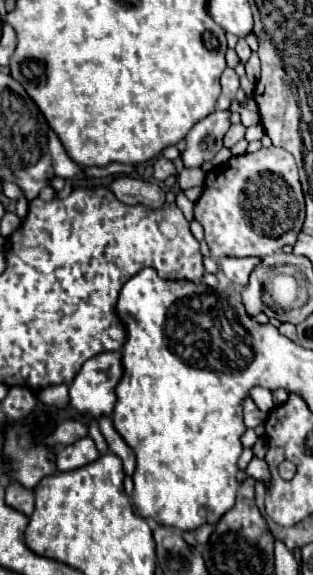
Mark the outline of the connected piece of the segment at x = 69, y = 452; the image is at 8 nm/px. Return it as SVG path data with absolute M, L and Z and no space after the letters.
M89 436L79 438L77 442L55 450L55 466L61 472L81 468L97 458L99 458L99 450L95 448L95 442Z

